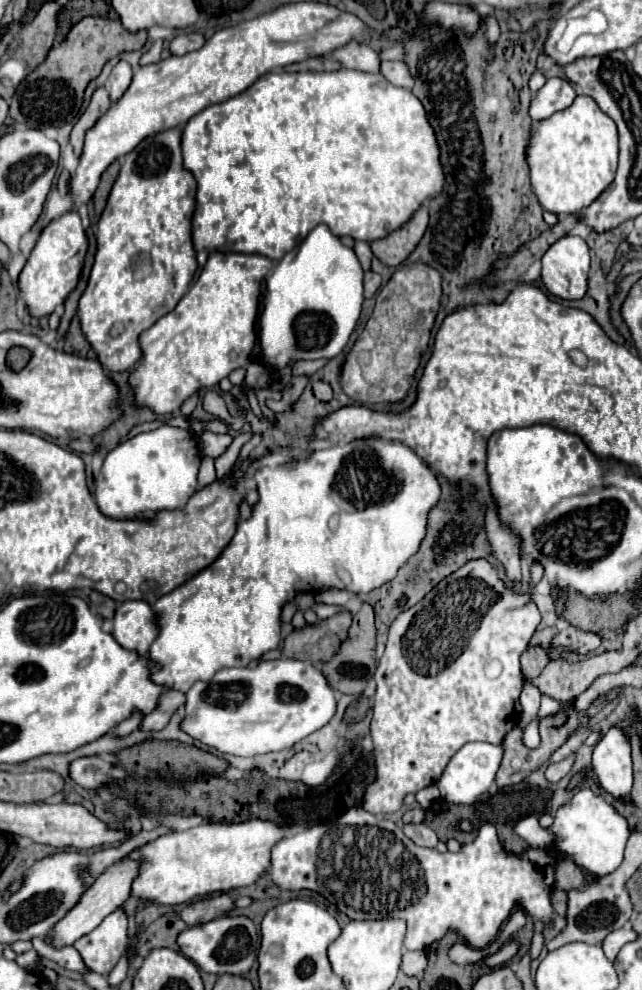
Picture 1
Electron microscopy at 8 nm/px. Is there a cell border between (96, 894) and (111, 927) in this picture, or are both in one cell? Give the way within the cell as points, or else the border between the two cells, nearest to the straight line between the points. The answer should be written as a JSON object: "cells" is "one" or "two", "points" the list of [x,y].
{"cells":"two","points":[[72,945],[82,936],[95,930],[104,921],[106,916],[122,907]]}

